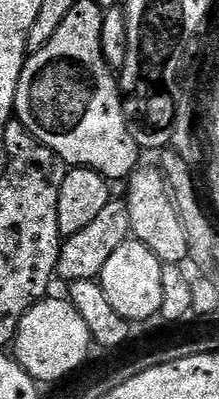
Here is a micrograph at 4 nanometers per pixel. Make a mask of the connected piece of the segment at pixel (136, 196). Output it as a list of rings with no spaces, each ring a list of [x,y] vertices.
[[[137,168],[131,177],[127,178],[128,197],[128,228],[131,236],[154,254],[164,265],[180,265],[189,260],[188,236],[184,224],[180,222],[180,215],[176,211],[176,203],[168,187],[168,180],[164,178],[159,168]]]

